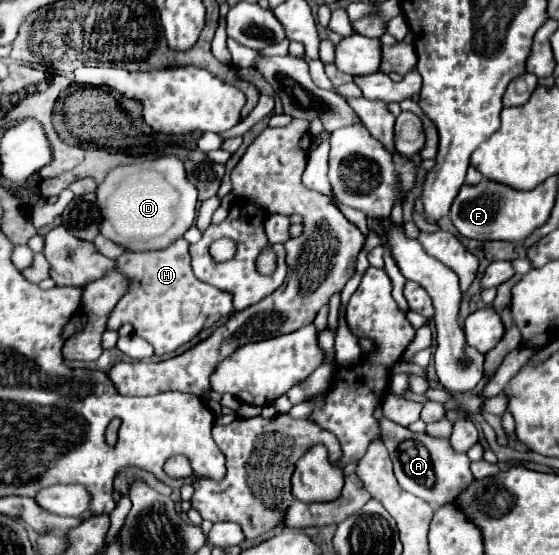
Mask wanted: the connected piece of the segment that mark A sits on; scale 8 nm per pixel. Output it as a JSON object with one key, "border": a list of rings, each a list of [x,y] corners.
{"border":[[[381,419],[379,423],[383,431],[383,443],[395,465],[397,481],[401,483],[401,487],[405,487],[405,491],[425,499],[433,507],[439,507],[455,501],[465,491],[465,487],[473,483],[473,475],[469,471],[469,457],[465,453],[453,451],[447,439],[435,439],[427,433],[413,433],[407,427],[401,427],[389,419]]]}

